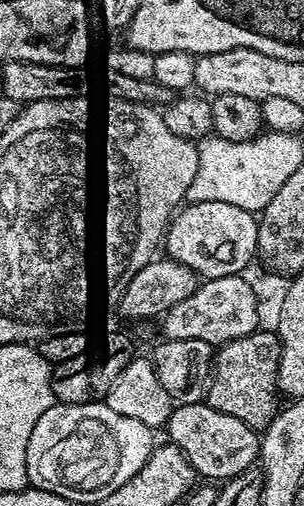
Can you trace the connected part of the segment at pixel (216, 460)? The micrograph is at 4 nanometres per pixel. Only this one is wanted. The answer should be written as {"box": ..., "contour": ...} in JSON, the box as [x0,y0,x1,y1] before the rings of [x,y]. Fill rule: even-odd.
{"box":[169,403,259,482],"contour":[[[208,403],[178,405],[170,416],[169,429],[169,440],[182,448],[199,478],[213,479],[215,482],[222,481],[225,477],[238,479],[245,474],[242,472],[250,464],[255,464],[259,460],[259,430],[236,419],[236,415],[213,409]]]}

